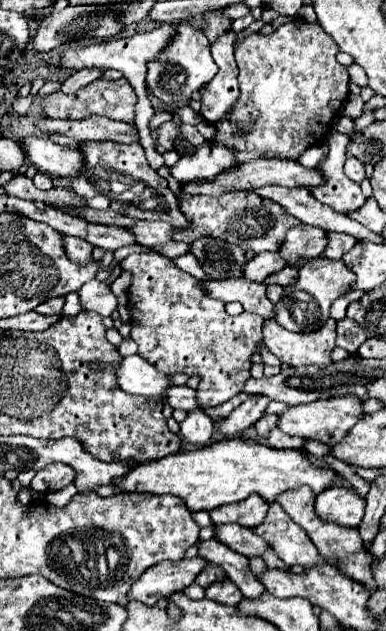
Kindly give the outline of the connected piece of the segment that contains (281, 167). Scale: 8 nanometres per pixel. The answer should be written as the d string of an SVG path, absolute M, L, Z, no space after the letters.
M255 159L247 161L243 165L231 167L231 171L225 171L225 175L217 175L213 181L191 181L185 185L185 191L191 195L221 195L223 191L231 189L253 189L263 185L283 185L283 187L319 187L325 183L325 177L319 169L305 169L299 161L287 161L287 159Z

